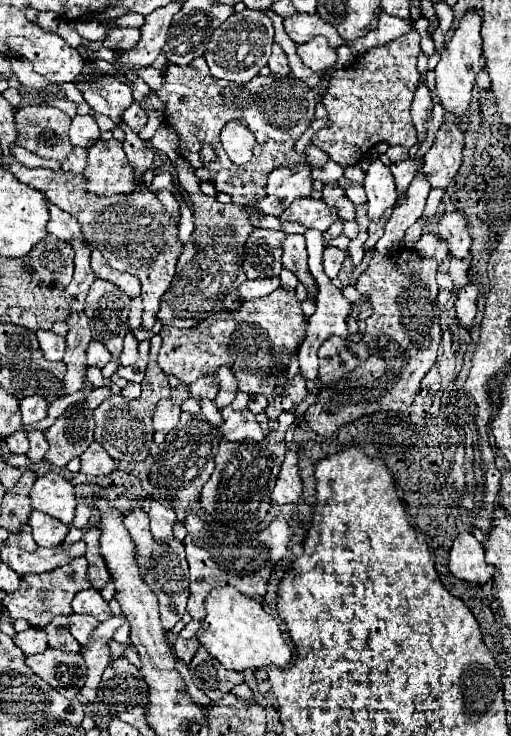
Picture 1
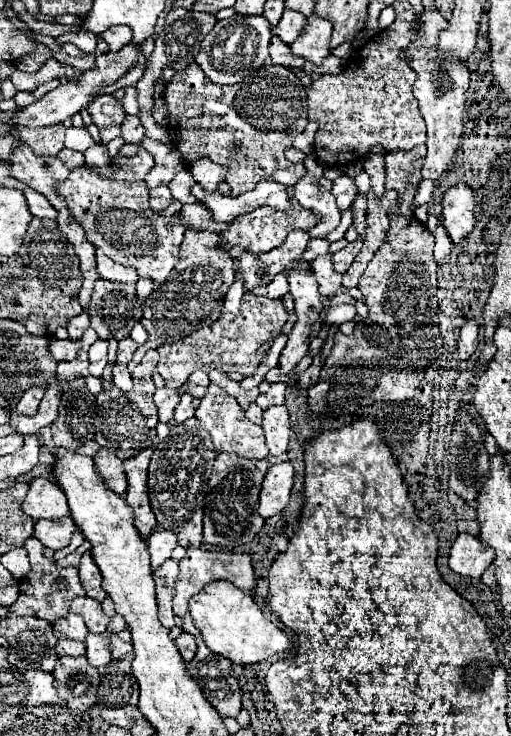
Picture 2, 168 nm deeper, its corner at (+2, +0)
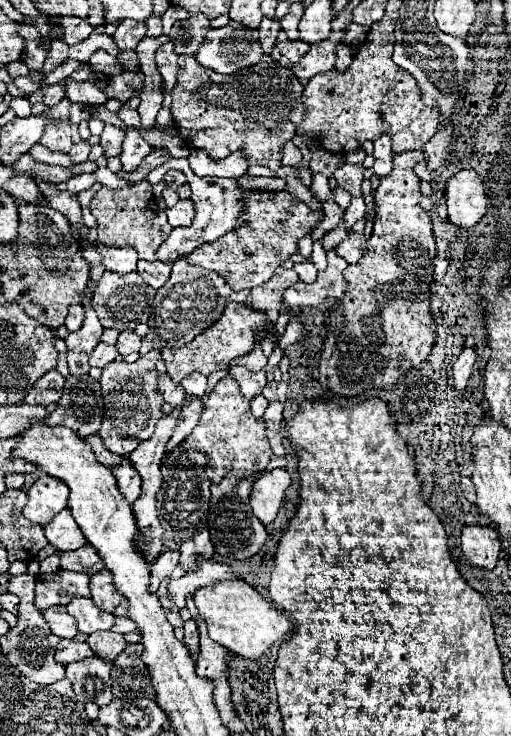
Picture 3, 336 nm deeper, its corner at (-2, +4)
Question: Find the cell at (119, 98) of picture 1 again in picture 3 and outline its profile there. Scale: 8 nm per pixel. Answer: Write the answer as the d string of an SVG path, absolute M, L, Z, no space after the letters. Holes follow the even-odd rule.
M106 125L102 135L100 135L100 145L104 149L104 157L114 157L122 153L122 141L124 141L124 131L114 125Z

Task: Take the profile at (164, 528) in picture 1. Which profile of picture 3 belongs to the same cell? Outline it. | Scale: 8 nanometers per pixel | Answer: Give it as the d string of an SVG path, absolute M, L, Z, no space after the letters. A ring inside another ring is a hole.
M168 549L168 551L160 553L158 561L152 563L152 567L150 567L150 591L152 593L158 591L158 585L164 577L172 575L172 569L178 565L178 559L180 559L180 553Z

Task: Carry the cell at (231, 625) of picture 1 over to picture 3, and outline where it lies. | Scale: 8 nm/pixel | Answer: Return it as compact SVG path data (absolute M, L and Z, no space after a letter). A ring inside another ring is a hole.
M242 579L218 581L214 585L200 587L194 593L194 603L200 611L200 617L208 625L210 639L246 659L258 659L276 641L282 641L292 633L290 619L282 611L274 609L254 587Z

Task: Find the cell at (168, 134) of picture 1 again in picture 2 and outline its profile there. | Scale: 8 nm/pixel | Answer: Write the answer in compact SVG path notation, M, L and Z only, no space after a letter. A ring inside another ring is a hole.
M174 9L168 13L168 19L166 19L166 25L164 25L164 31L158 35L156 43L154 43L154 51L152 55L148 57L146 61L146 71L142 75L142 79L136 83L136 91L138 91L138 105L140 105L140 121L146 129L146 135L160 141L160 143L168 143L168 131L166 127L158 127L152 119L152 105L154 105L154 99L152 99L152 87L156 83L156 79L160 77L164 65L172 65L174 71L180 71L184 69L186 65L190 65L194 61L194 57L198 55L198 49L200 49L200 43L202 43L202 37L206 37L206 33L216 25L216 17L214 15L208 15L208 13L198 13L198 11L186 11L186 9Z

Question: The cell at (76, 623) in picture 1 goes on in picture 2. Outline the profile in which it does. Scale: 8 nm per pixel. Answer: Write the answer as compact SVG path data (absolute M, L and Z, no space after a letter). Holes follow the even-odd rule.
M68 613L66 617L60 617L60 619L52 625L52 629L54 629L54 637L58 637L58 639L68 635L68 637L74 639L74 641L84 641L86 635L88 635L88 629L86 629L82 617L78 617L78 615L74 615L74 613Z

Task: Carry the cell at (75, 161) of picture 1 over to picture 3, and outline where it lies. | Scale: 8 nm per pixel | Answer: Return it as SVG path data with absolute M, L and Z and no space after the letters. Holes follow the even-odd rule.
M80 141L72 145L72 149L68 151L68 157L72 159L72 163L82 163L88 159L88 153L90 153L90 145L86 141Z

